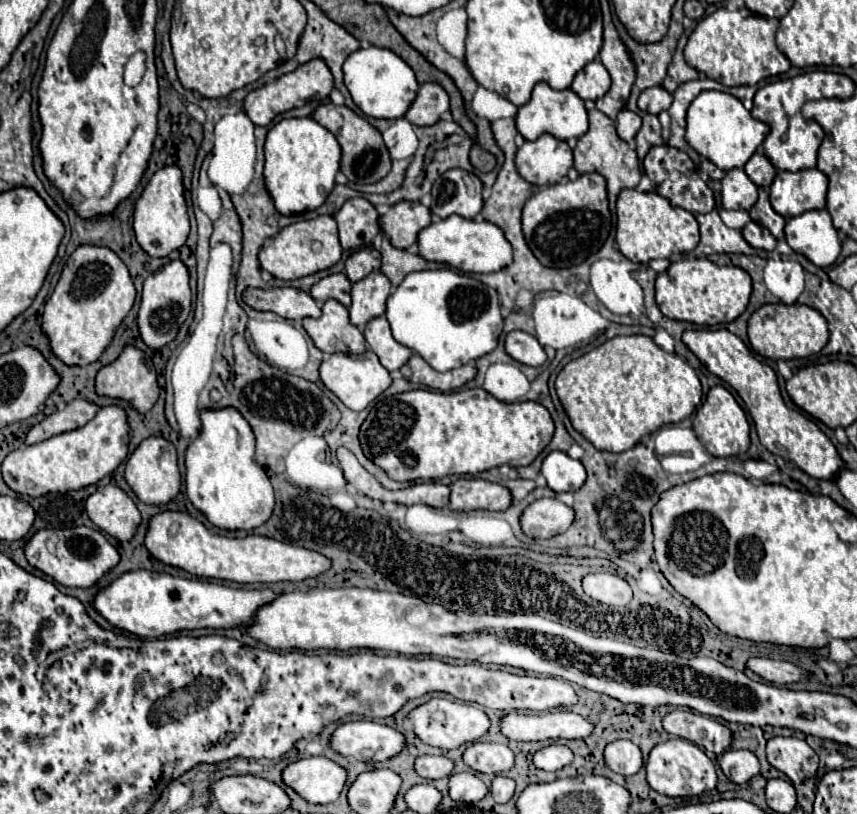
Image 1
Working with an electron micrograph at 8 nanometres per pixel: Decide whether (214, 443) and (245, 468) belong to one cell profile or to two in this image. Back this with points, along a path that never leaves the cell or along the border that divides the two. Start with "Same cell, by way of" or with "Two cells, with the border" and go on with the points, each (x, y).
Same cell, by way of (229, 456)

